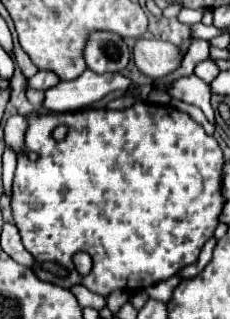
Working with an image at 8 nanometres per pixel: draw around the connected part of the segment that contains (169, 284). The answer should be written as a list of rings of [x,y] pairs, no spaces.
[[[169,277],[169,279],[163,279],[163,281],[159,281],[159,283],[151,285],[151,287],[147,287],[145,291],[147,291],[149,297],[155,297],[155,299],[161,299],[161,301],[167,303],[169,297],[171,297],[171,293],[173,293],[173,289],[177,287],[179,281],[181,281],[179,277]]]

